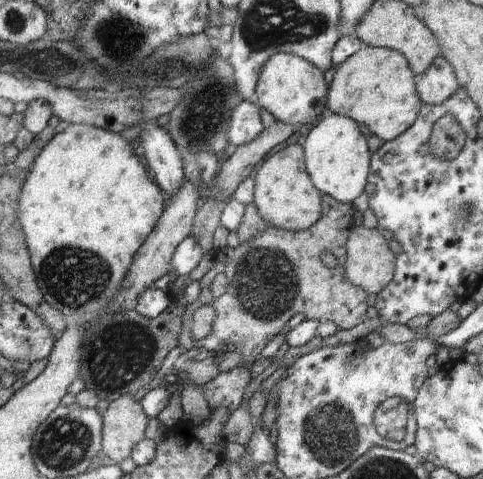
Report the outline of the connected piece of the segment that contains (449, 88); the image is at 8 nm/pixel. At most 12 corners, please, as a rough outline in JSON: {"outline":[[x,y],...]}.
{"outline":[[441,56],[414,82],[422,103],[443,104],[460,88]]}

